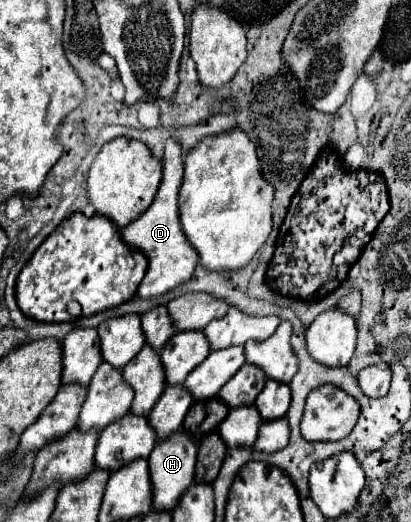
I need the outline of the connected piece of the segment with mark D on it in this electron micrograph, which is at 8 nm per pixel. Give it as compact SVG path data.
M167 139L165 155L163 155L163 181L153 199L153 205L149 205L149 209L137 221L133 221L133 225L127 225L121 231L123 241L131 247L137 247L149 259L147 273L137 291L139 297L147 299L153 295L161 295L161 293L185 283L187 279L191 279L191 275L199 263L197 251L193 249L193 245L189 245L189 239L185 237L185 233L181 229L181 221L179 221L177 199L179 199L181 181L183 181L183 147L177 139Z

